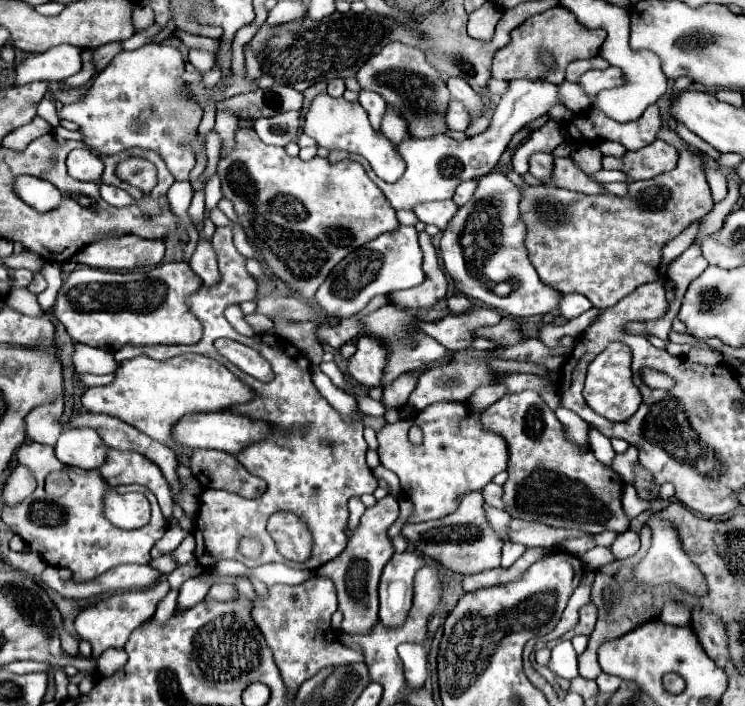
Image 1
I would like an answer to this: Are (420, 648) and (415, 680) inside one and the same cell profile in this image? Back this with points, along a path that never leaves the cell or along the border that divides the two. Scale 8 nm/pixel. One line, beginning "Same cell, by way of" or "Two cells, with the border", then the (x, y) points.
Same cell, by way of (417, 664)

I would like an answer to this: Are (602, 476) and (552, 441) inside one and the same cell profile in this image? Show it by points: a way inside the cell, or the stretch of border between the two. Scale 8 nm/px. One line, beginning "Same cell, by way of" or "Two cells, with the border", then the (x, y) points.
Same cell, by way of (573, 459)

